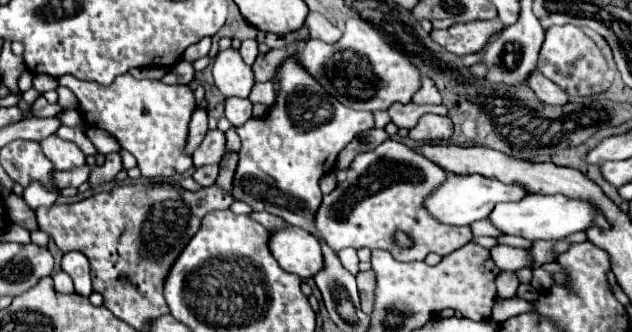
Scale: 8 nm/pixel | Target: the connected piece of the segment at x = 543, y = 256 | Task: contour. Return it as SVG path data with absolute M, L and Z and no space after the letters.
M535 241L533 249L529 253L533 255L533 261L535 261L533 267L541 267L545 263L557 261L557 255L553 251L553 243L547 243L547 241Z

